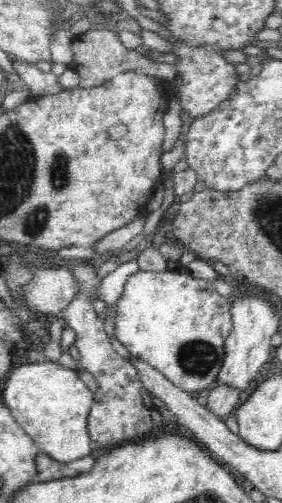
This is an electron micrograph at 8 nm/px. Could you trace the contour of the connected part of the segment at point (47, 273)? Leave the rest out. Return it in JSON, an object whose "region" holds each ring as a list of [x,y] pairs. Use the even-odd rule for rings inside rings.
{"region":[[[50,268],[38,270],[30,284],[22,288],[21,302],[33,311],[46,314],[60,312],[76,298],[78,283],[70,270]]]}

